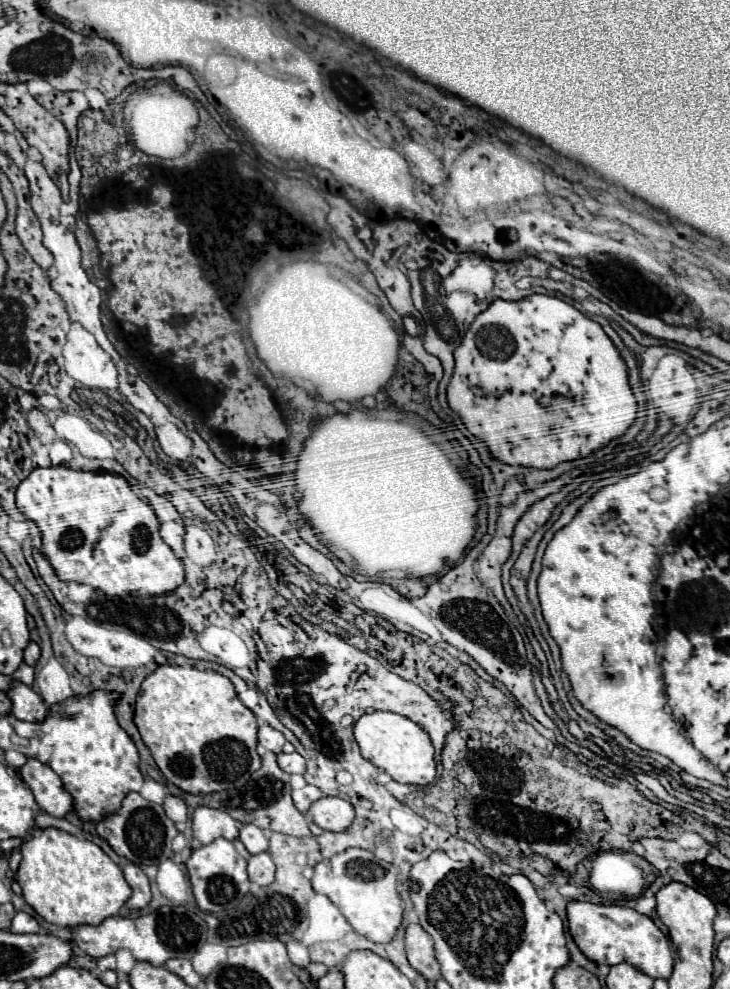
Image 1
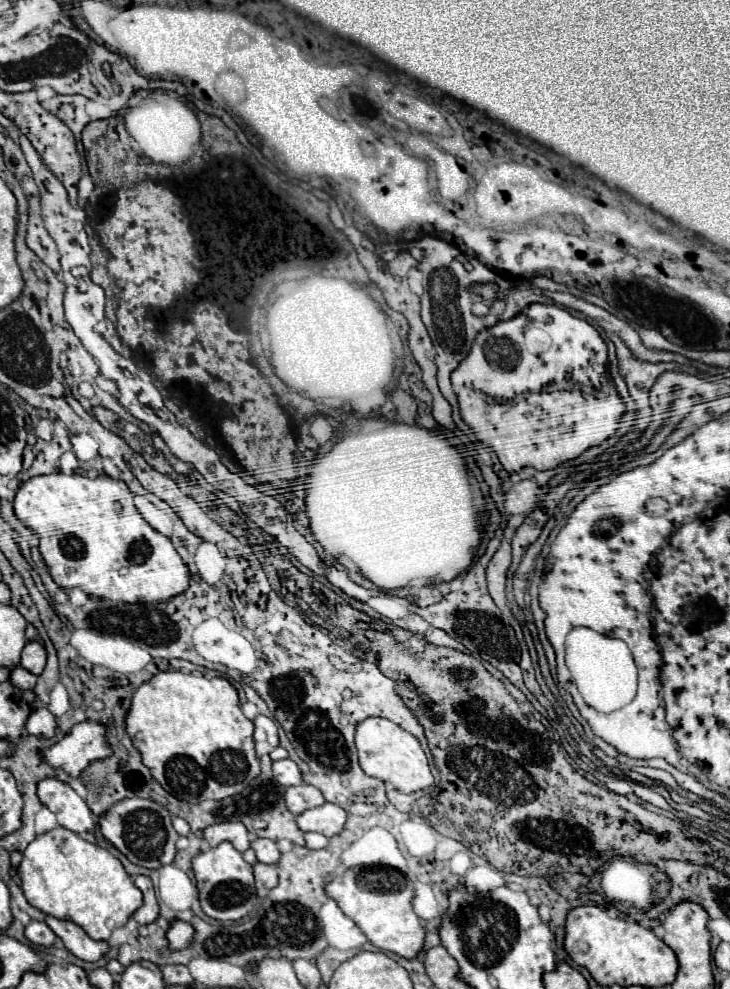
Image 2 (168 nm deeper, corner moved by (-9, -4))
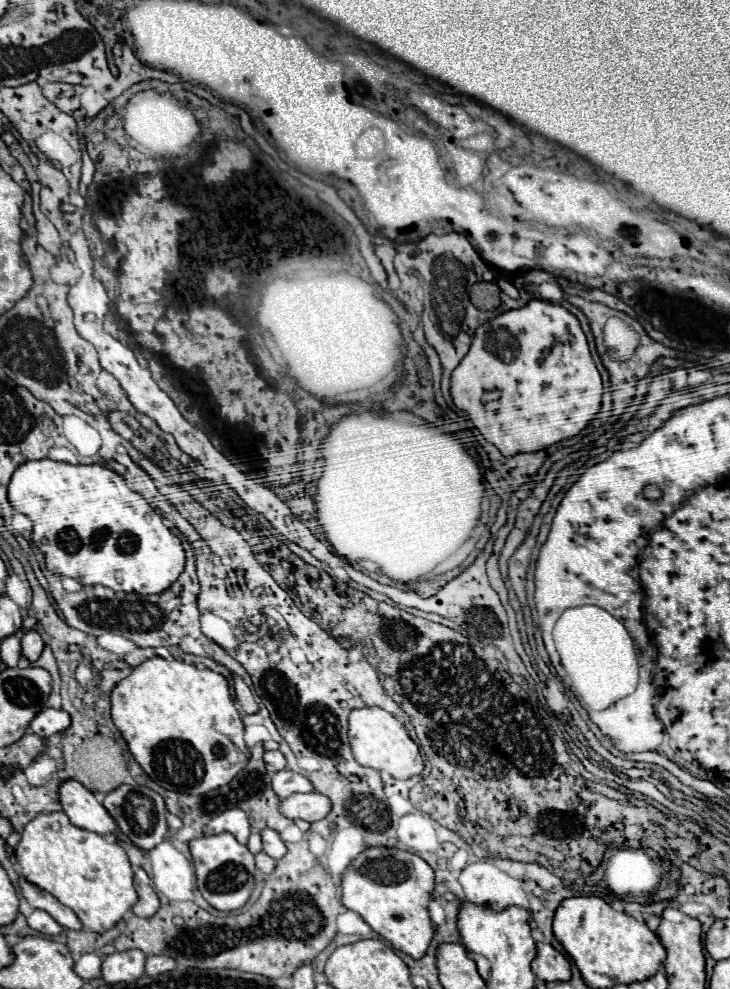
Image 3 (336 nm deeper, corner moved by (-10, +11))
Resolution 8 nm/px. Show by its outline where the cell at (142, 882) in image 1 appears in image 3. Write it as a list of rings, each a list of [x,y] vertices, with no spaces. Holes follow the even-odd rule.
[[[134,865],[134,885],[136,885],[136,891],[138,891],[140,899],[138,899],[138,903],[134,905],[132,911],[138,917],[152,917],[160,907],[160,899],[158,899],[154,887],[152,887],[152,881],[150,881],[148,873],[138,865]]]

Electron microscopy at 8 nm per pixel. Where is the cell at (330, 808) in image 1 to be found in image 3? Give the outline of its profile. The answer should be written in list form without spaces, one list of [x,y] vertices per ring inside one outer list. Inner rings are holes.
[[[296,793],[288,799],[282,801],[280,811],[288,817],[288,819],[304,819],[304,821],[320,821],[324,819],[332,809],[332,801],[328,801],[328,797],[324,797],[322,793]]]

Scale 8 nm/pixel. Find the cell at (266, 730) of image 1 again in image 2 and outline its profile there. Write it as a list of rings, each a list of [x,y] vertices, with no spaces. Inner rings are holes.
[[[259,714],[259,716],[253,718],[253,724],[255,724],[255,734],[253,734],[255,740],[265,740],[265,742],[269,742],[269,744],[273,744],[273,746],[279,744],[275,720]]]

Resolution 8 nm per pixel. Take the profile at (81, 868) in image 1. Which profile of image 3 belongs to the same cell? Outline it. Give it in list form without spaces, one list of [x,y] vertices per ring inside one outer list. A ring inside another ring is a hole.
[[[62,811],[42,813],[24,827],[20,845],[16,847],[20,875],[70,907],[86,929],[102,933],[114,927],[138,901],[128,855],[112,841],[106,835],[72,825]]]

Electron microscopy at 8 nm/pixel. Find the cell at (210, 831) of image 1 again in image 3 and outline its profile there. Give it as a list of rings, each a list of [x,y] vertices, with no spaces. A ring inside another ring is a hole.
[[[228,809],[228,811],[216,815],[206,825],[206,833],[222,833],[222,831],[232,833],[240,843],[246,843],[248,835],[250,835],[248,815],[242,809]]]

